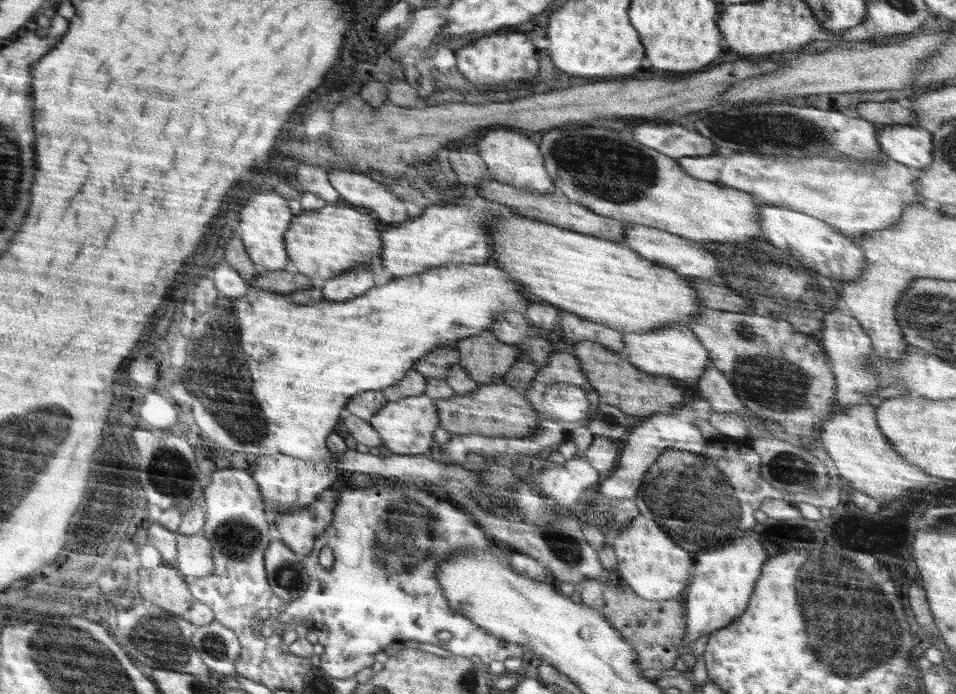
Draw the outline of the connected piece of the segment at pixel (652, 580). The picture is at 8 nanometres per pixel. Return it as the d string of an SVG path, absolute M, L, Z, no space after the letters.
M640 515L633 518L613 538L612 546L618 562L618 573L636 595L648 600L684 597L692 566L690 554L678 544L674 544L654 520L647 520Z

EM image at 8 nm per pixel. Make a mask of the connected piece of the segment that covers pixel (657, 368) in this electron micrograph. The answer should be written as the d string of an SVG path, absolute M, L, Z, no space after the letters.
M668 324L650 332L622 332L622 337L624 350L621 356L635 368L653 375L684 380L691 384L698 381L711 366L708 349L704 348L690 327L684 324Z

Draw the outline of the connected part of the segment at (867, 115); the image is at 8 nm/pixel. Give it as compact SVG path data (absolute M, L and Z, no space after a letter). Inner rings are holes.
M864 102L854 114L883 126L916 125L916 113L912 108L904 108L900 102Z

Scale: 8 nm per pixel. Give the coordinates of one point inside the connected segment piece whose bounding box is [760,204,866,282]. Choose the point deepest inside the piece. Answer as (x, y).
(831, 253)

